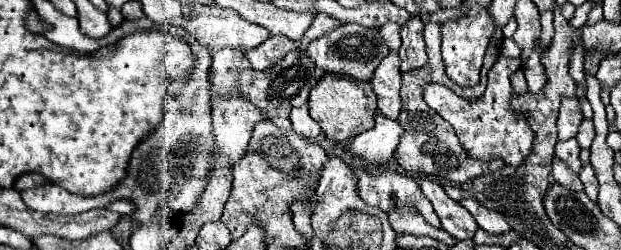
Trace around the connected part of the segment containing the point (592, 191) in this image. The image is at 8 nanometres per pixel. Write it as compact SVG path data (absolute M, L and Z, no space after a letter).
M585 165L583 171L579 173L581 181L583 181L583 187L585 187L585 193L591 201L597 201L597 179L595 179L595 171L591 165Z

